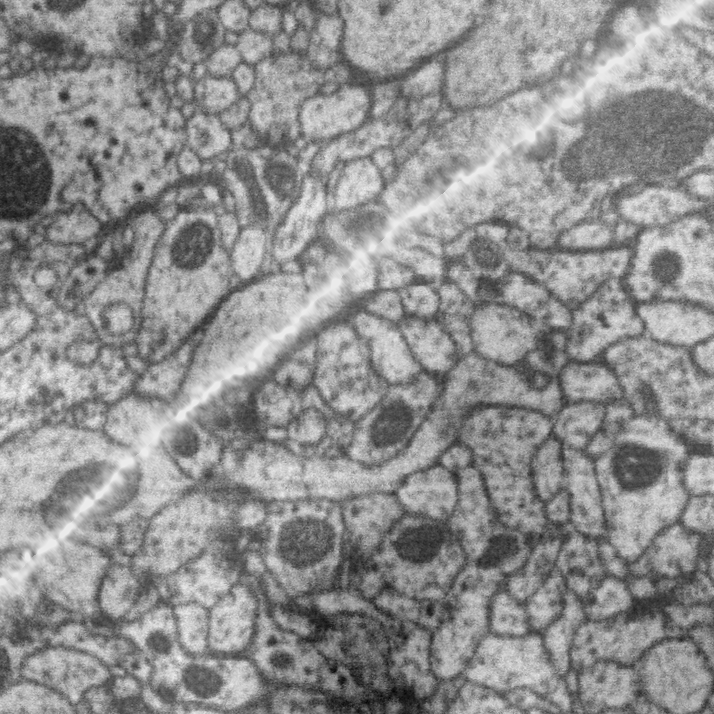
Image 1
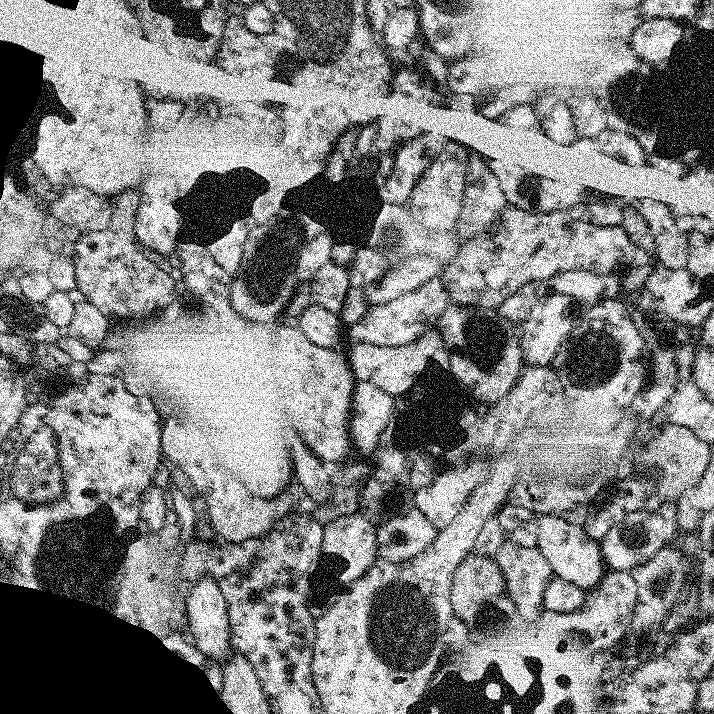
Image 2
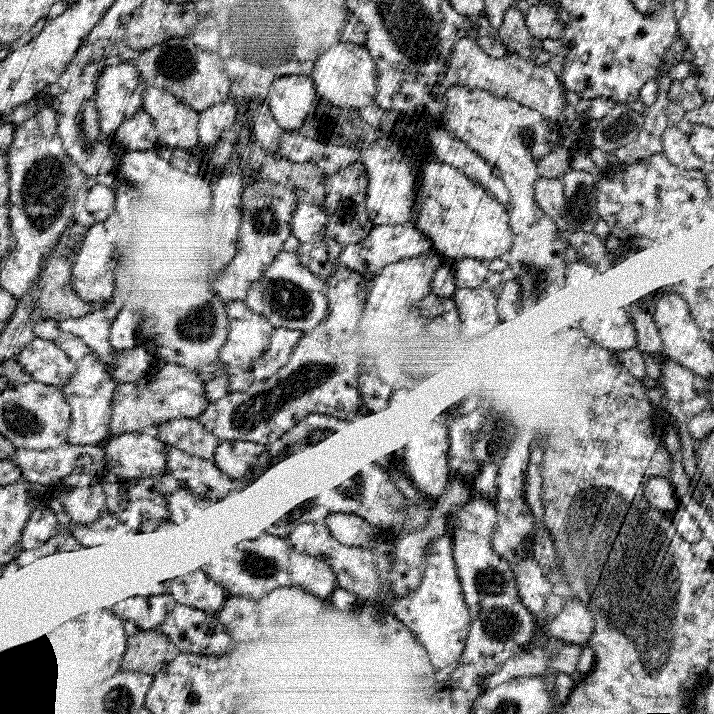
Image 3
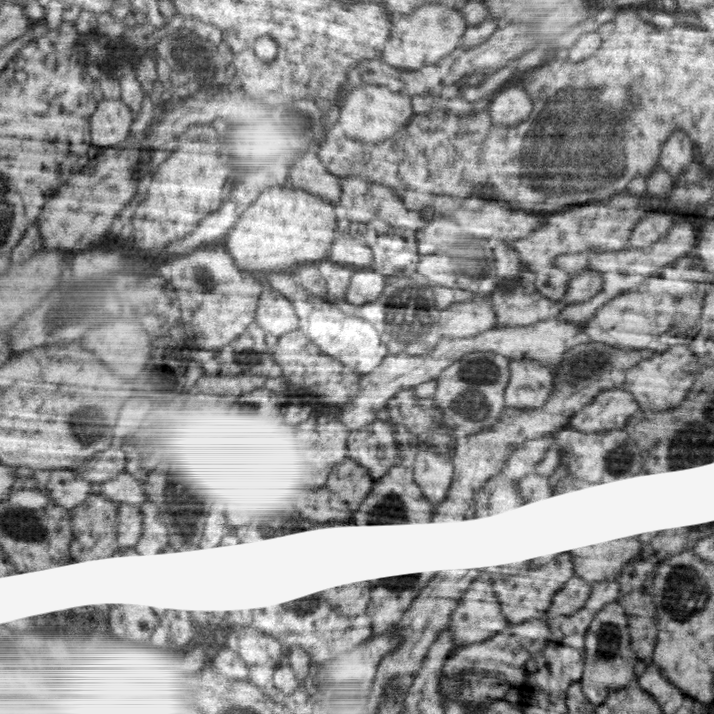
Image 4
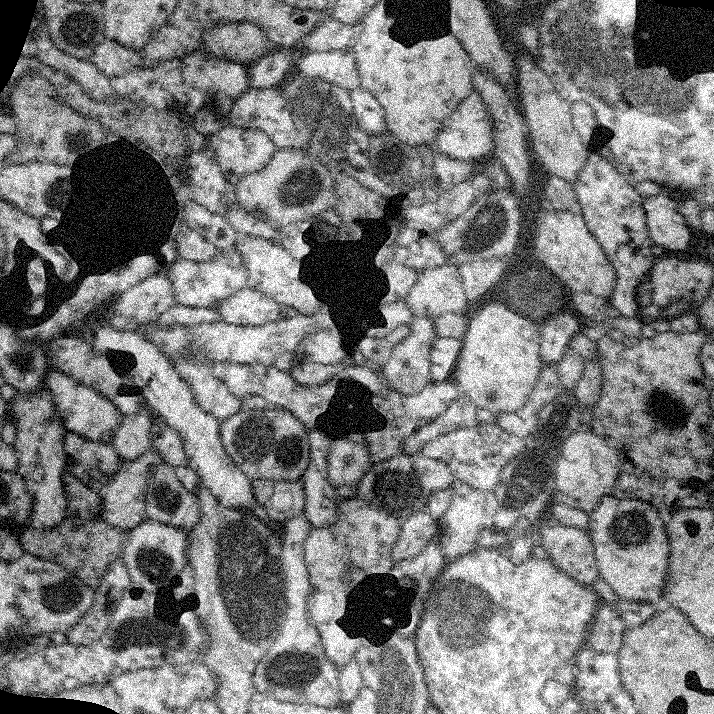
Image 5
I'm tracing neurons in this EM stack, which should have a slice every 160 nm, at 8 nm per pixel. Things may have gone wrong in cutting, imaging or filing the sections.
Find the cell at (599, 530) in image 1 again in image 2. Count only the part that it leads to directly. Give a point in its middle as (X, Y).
(524, 186)

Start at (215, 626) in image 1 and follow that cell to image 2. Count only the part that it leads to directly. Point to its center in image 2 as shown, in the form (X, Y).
(575, 556)

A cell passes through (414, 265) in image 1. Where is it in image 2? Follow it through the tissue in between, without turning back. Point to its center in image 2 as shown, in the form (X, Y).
(318, 251)

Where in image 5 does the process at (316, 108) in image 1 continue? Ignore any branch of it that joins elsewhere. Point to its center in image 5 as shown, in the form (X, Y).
(632, 551)

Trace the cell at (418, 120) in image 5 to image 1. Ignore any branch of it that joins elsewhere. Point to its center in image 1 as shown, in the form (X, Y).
(62, 483)

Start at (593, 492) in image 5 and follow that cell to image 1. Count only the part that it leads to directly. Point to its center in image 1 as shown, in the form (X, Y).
(361, 181)

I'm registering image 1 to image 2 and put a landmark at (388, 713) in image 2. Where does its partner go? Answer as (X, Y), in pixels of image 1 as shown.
(13, 518)

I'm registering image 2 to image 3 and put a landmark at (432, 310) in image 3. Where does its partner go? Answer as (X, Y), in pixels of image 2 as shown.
(371, 294)

